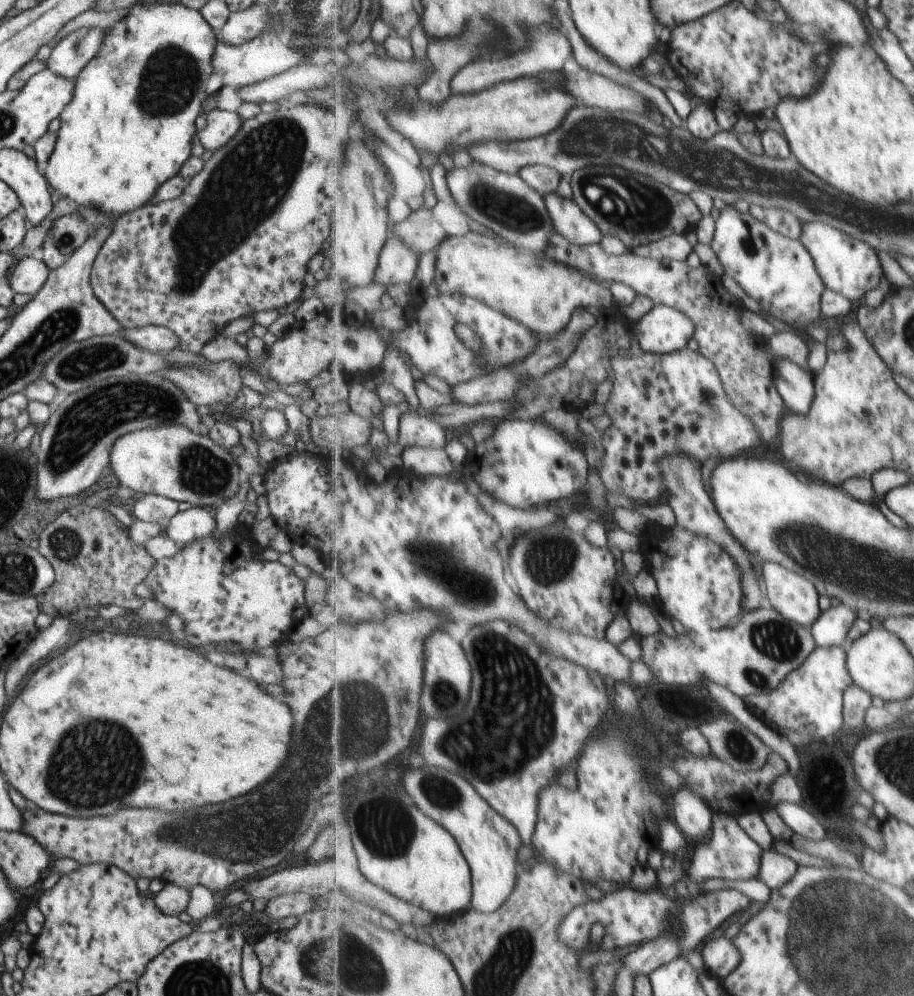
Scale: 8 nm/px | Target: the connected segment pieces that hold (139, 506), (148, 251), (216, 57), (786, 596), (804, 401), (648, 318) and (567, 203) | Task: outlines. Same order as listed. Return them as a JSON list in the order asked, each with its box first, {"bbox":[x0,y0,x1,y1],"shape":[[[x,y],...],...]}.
[{"bbox":[131,494,178,525],"shape":[[[155,494],[137,495],[131,504],[135,519],[151,525],[163,524],[178,512],[177,503]]]},{"bbox":[89,94,363,354],"shape":[[[352,94],[335,100],[335,104],[343,100],[347,100],[347,110],[349,110],[345,114],[329,112],[325,101],[320,101],[299,104],[291,108],[279,107],[272,112],[260,112],[253,118],[242,120],[239,131],[231,140],[222,148],[215,150],[209,159],[203,162],[201,170],[193,178],[187,178],[180,196],[169,201],[146,205],[114,218],[113,232],[107,236],[105,244],[101,244],[89,274],[93,296],[101,302],[101,306],[107,310],[107,313],[111,314],[121,327],[141,328],[141,326],[154,325],[167,328],[177,336],[179,349],[197,354],[207,342],[220,334],[227,322],[268,310],[276,310],[281,314],[288,304],[299,301],[303,285],[318,267],[331,226],[332,218],[329,208],[333,208],[333,198],[329,198],[329,194],[333,194],[331,190],[333,158],[339,158],[339,194],[341,194],[341,158],[343,158],[345,144],[349,142],[349,128],[353,122],[353,114],[356,115],[357,109],[363,104],[362,100]]]},{"bbox":[211,28,310,91],"shape":[[[263,28],[259,32],[259,36],[255,36],[255,38],[251,38],[251,40],[239,46],[229,46],[229,44],[221,42],[217,36],[217,44],[215,44],[215,50],[213,50],[213,56],[211,56],[211,68],[213,68],[212,72],[223,72],[221,74],[222,87],[231,86],[237,91],[243,86],[271,78],[275,74],[286,72],[293,66],[310,61],[307,57],[303,58],[299,53],[290,50],[284,39],[275,34],[275,30]]]},{"bbox":[762,561,822,629],"shape":[[[770,561],[764,563],[762,574],[770,604],[787,620],[811,629],[822,614],[815,584],[803,574]]]},{"bbox":[775,360,816,414],"shape":[[[790,360],[777,362],[775,371],[775,385],[786,404],[788,412],[793,414],[807,414],[811,412],[816,396],[814,373],[803,370],[803,366]]]},{"bbox":[634,304,695,354],"shape":[[[665,304],[655,305],[638,322],[634,323],[634,334],[643,352],[652,354],[671,354],[677,350],[684,350],[689,340],[694,339],[695,322],[689,315],[684,314],[677,307]]]},{"bbox":[544,192,603,247],"shape":[[[556,192],[544,197],[547,210],[553,218],[553,226],[573,244],[581,247],[599,244],[603,235],[599,226],[571,198],[563,198]]]}]

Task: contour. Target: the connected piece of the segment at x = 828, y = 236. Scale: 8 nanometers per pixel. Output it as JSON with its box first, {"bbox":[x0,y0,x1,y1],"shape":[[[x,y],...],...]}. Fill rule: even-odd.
{"bbox":[800,222,884,300],"shape":[[[802,222],[803,235],[800,239],[813,256],[819,275],[826,288],[843,294],[849,300],[863,300],[867,294],[879,287],[879,280],[884,276],[877,252],[871,244],[853,238],[838,227],[823,222]]]}

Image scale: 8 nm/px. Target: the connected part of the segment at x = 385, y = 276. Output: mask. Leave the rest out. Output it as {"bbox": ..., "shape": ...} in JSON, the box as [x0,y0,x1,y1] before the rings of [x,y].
{"bbox":[375,235,419,286],"shape":[[[395,235],[391,236],[383,248],[381,262],[382,268],[378,270],[375,282],[387,284],[387,286],[409,284],[415,278],[419,256],[415,250],[411,250],[399,236]]]}

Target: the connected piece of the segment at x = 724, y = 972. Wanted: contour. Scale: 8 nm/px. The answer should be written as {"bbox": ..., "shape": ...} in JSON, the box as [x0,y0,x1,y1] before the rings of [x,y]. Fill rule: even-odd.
{"bbox":[701,936,741,980],"shape":[[[724,936],[707,942],[701,953],[705,968],[723,980],[733,974],[741,962],[741,948]]]}

